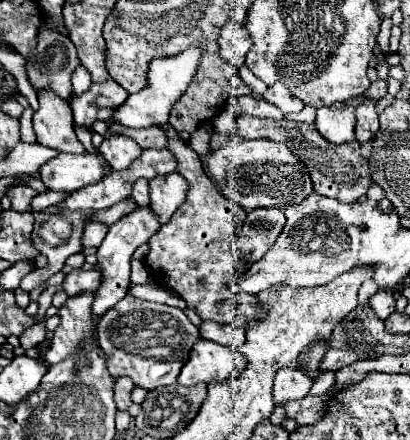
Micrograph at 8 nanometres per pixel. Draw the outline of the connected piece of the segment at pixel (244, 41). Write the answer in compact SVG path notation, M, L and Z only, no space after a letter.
M228 20L222 28L220 58L232 64L236 70L240 70L244 66L248 50L250 50L250 40L244 26L236 20Z

